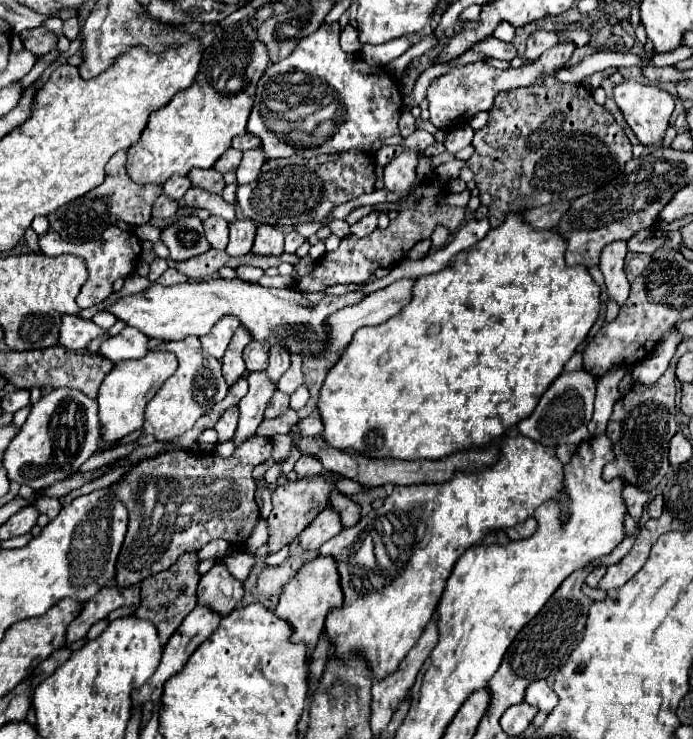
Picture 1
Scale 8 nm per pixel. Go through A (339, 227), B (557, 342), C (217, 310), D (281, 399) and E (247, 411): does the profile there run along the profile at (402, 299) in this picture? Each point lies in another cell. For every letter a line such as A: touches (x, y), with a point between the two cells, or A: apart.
A: apart
B: touches (382, 322)
C: touches (335, 312)
D: apart
E: apart

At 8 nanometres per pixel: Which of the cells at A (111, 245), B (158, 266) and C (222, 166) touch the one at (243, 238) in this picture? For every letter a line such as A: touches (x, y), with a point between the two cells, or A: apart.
A: apart
B: apart
C: apart

